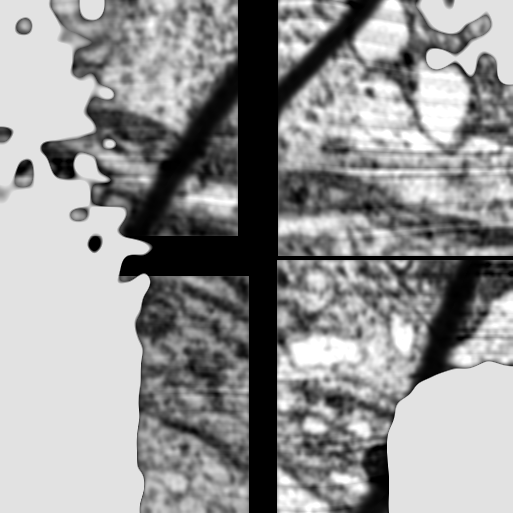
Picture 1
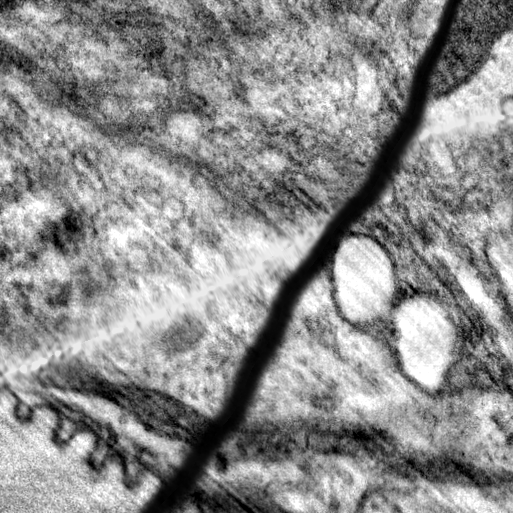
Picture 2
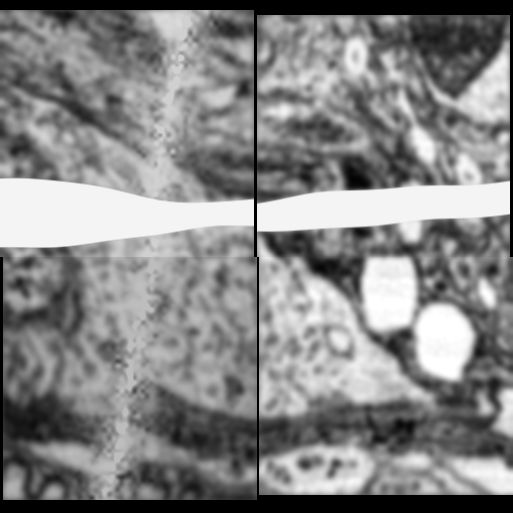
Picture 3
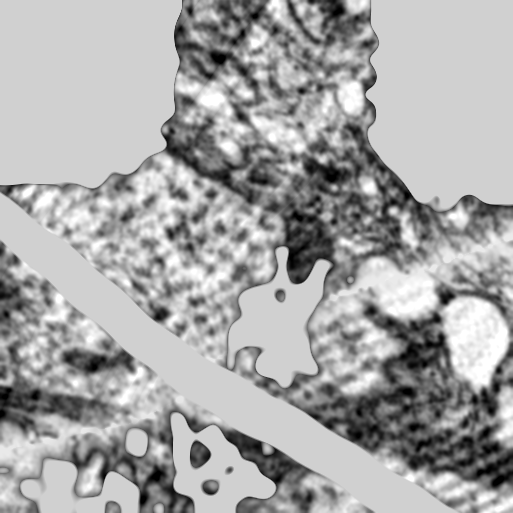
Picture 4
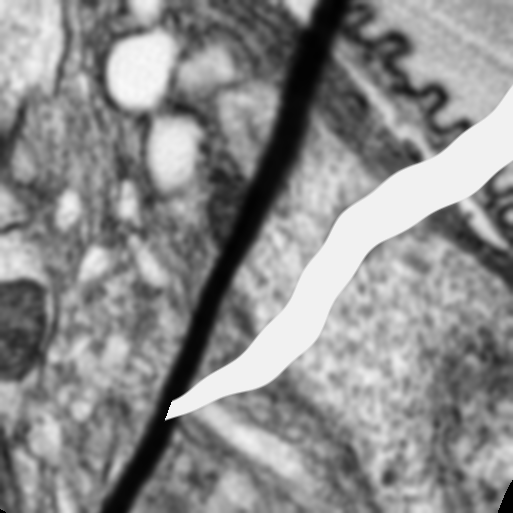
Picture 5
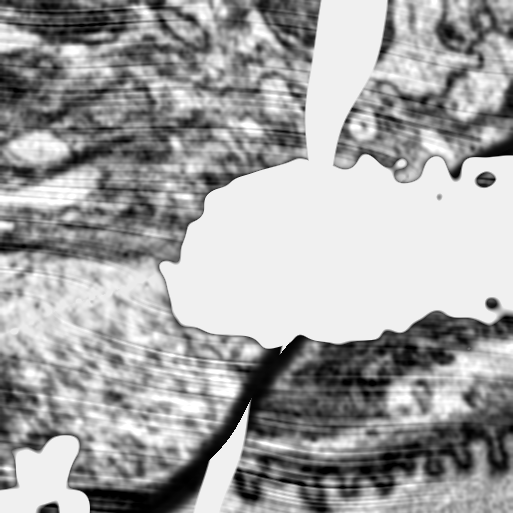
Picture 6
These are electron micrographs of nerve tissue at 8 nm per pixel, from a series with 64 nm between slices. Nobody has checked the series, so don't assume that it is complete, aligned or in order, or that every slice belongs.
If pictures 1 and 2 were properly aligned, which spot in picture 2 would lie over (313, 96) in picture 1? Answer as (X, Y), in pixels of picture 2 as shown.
(298, 357)

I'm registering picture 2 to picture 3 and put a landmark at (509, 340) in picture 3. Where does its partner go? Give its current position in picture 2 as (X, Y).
(496, 339)

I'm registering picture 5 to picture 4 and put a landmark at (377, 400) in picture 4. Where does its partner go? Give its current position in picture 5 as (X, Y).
(257, 55)

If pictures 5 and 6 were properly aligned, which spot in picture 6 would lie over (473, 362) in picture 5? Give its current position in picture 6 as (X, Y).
(38, 408)

